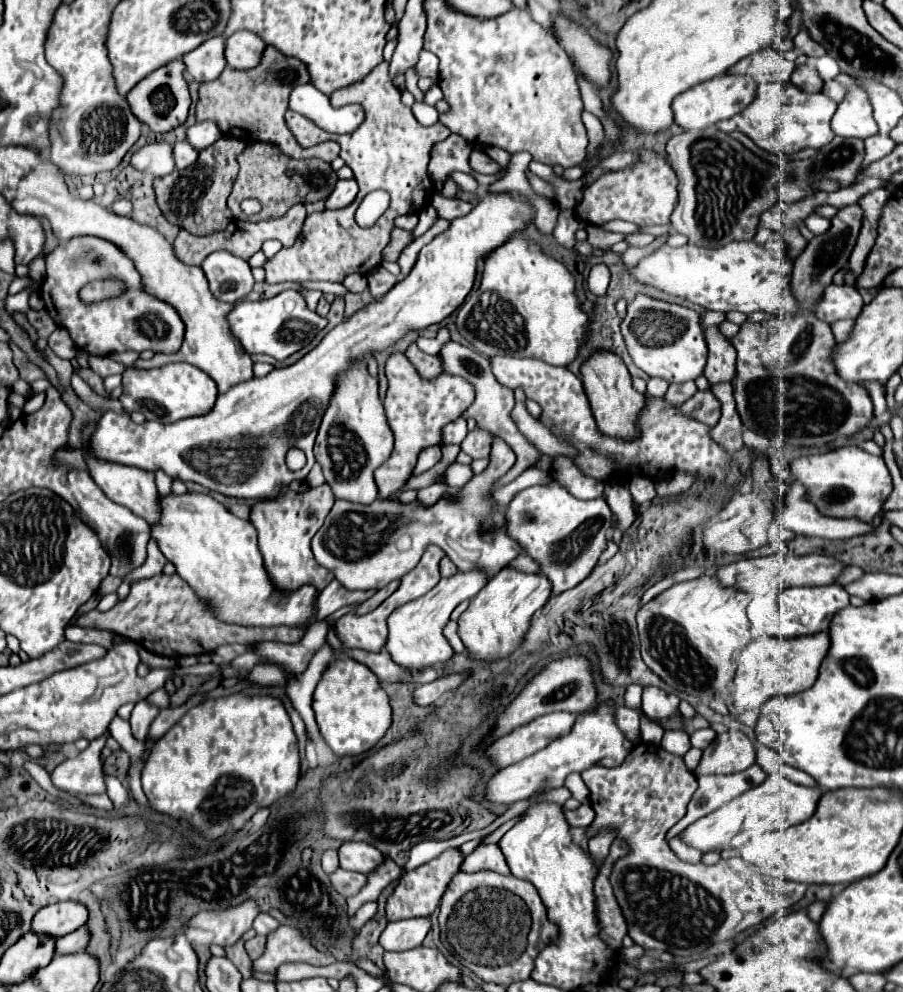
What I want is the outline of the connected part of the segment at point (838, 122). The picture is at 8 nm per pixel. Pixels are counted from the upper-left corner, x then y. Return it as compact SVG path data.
M839 73L835 81L847 89L845 99L839 103L831 119L831 129L835 131L835 135L859 137L859 139L875 135L877 123L873 119L873 107L867 97L867 91L849 75Z

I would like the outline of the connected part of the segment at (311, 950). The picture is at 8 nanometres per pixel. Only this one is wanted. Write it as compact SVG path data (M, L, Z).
M277 927L273 933L267 935L267 949L265 953L253 961L257 971L275 973L279 965L289 961L303 961L311 965L329 965L333 957L323 955L317 951L297 929L291 927Z

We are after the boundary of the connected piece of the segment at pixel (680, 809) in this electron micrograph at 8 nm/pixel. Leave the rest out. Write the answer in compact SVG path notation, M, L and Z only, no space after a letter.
M639 743L633 747L633 751L627 755L627 759L617 767L603 767L593 765L581 773L585 785L589 787L591 795L591 807L595 809L595 819L587 827L587 837L595 837L601 831L615 831L617 839L625 839L629 845L629 853L613 863L611 869L611 887L617 897L617 903L627 917L629 937L645 947L645 951L669 951L675 957L697 957L701 955L709 945L725 941L735 937L737 933L745 931L747 927L753 927L761 923L763 919L771 917L777 909L787 909L795 905L807 885L793 883L787 879L773 879L769 875L761 875L747 867L741 859L731 861L719 861L719 865L689 865L683 863L667 845L665 833L687 813L687 803L691 801L697 779L687 769L683 757L673 755L657 745L645 745Z

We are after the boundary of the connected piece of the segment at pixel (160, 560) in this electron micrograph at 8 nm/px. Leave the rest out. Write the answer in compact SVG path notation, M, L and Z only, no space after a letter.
M151 539L151 541L149 541L149 557L147 557L147 561L145 561L139 569L135 569L135 571L131 571L131 573L127 573L127 575L123 577L123 583L121 583L119 589L117 589L119 599L125 599L125 597L127 597L129 589L131 589L131 583L143 581L143 579L149 579L149 577L153 577L153 575L163 573L165 563L167 563L165 555L159 553L159 547L157 547L155 539Z

